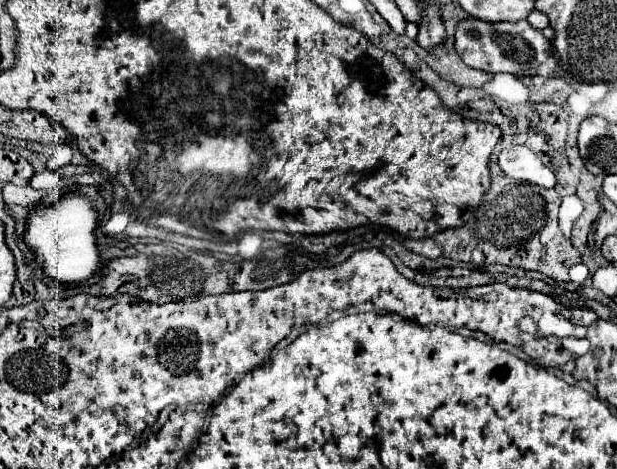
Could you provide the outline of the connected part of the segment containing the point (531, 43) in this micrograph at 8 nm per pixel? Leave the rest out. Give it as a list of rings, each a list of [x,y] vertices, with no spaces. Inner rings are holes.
[[[465,18],[455,24],[453,44],[455,44],[457,54],[467,66],[489,72],[489,74],[507,72],[513,76],[531,74],[531,76],[545,76],[545,78],[565,74],[557,66],[551,42],[541,34],[541,30],[533,28],[527,20],[513,22],[513,24],[509,22],[491,24],[491,22],[481,22],[477,18]],[[527,66],[531,66],[529,72],[527,72]]]

